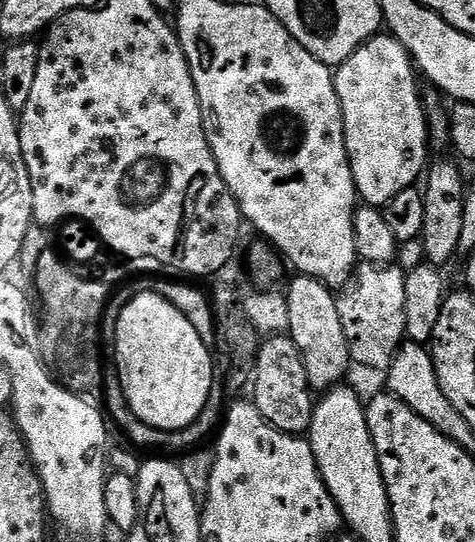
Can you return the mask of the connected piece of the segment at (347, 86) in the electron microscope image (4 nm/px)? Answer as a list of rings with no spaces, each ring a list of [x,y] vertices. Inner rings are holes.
[[[379,33],[360,45],[360,49],[356,49],[348,61],[341,63],[333,72],[333,77],[334,88],[342,106],[346,152],[350,158],[359,200],[381,209],[385,203],[392,201],[392,197],[396,197],[396,193],[404,193],[404,189],[415,186],[428,167],[428,111],[425,106],[422,108],[422,99],[418,96],[419,76],[416,74],[414,60],[393,35]]]

